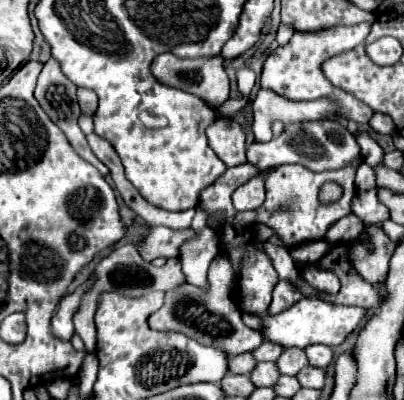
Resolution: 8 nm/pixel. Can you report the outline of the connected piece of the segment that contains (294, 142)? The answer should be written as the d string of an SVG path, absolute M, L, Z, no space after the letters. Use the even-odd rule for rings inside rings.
M322 120L322 122L304 122L304 124L288 124L286 130L268 142L268 160L260 160L260 168L270 168L274 164L302 164L314 172L324 170L340 170L352 160L360 160L360 146L356 136L344 128L338 120Z

